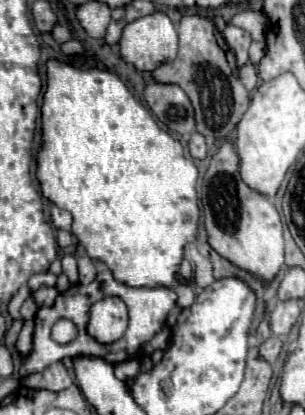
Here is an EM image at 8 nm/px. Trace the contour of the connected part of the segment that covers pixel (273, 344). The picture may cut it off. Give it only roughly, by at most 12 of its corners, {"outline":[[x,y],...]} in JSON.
{"outline":[[270,338],[260,346],[260,356],[274,364],[282,342]]}

